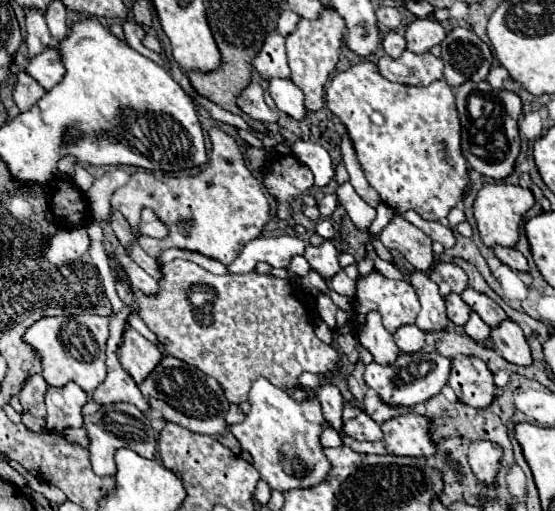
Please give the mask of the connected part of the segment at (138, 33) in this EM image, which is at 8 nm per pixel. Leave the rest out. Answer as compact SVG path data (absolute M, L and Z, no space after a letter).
M126 19L126 21L122 21L122 29L124 29L126 43L128 43L132 49L138 49L138 53L142 53L144 57L150 57L152 61L156 61L158 65L162 65L162 67L164 67L164 59L162 59L162 55L158 55L158 53L154 53L154 51L150 51L150 49L146 49L146 47L144 47L142 39L144 39L146 31L142 29L142 25L138 25L136 21Z

